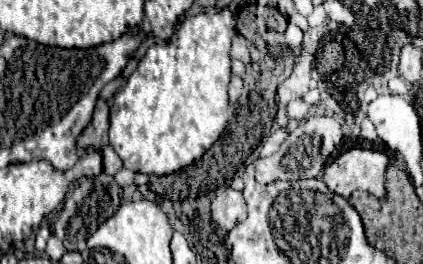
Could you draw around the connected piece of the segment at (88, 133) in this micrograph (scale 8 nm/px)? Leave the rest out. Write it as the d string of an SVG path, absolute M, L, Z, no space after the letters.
M98 98L94 116L90 124L82 130L82 134L76 138L80 148L96 148L102 150L108 146L108 104Z

